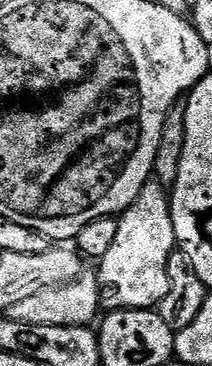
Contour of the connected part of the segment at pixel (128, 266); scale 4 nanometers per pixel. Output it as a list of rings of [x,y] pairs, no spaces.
[[[159,182],[145,184],[140,196],[119,217],[118,235],[114,246],[98,261],[100,302],[105,309],[155,309],[170,290],[168,259],[178,245],[172,221],[172,201],[165,185]]]

